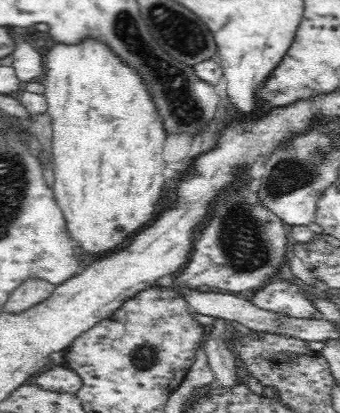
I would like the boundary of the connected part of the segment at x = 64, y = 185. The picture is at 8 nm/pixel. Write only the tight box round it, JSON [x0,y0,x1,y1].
[42,40,166,255]

